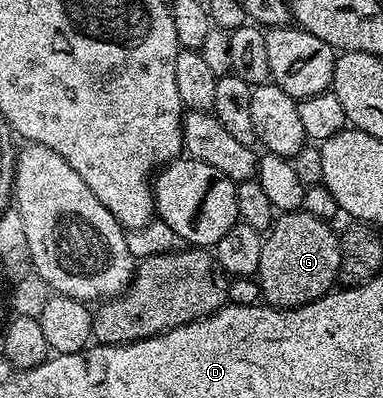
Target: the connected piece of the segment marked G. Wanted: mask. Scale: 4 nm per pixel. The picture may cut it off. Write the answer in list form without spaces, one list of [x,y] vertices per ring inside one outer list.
[[[287,210],[275,217],[273,226],[265,231],[260,252],[260,264],[256,275],[261,297],[271,306],[291,310],[293,306],[303,306],[315,302],[330,293],[339,281],[342,268],[342,244],[335,227],[322,218],[312,216],[307,210]]]

